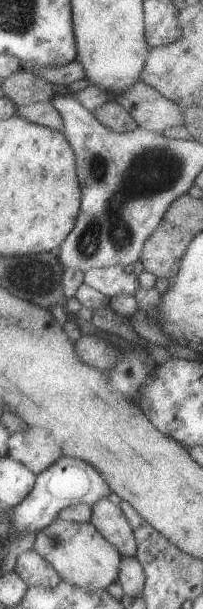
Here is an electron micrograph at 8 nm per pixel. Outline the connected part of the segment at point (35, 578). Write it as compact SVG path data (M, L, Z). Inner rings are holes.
M28 550L21 554L17 561L16 572L29 587L50 588L59 585L63 581L57 569L34 550Z

